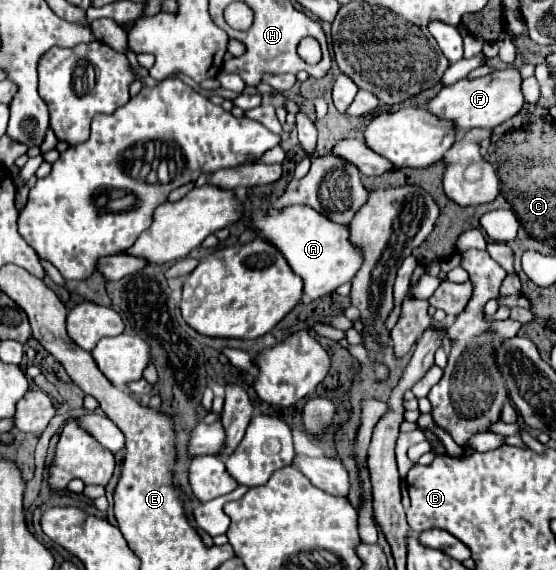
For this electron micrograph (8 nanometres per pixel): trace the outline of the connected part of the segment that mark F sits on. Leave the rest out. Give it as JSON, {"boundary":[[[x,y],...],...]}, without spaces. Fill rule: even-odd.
{"boundary":[[[502,67],[494,69],[490,75],[478,77],[478,79],[460,79],[454,85],[444,87],[430,103],[428,109],[434,115],[440,115],[444,119],[452,119],[458,127],[458,131],[472,129],[472,127],[498,127],[524,107],[524,97],[528,103],[538,103],[540,99],[540,85],[536,77],[528,77],[522,81],[518,67]],[[522,85],[522,89],[520,89]],[[524,93],[524,95],[522,95]]]}

